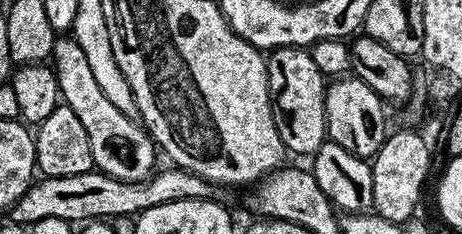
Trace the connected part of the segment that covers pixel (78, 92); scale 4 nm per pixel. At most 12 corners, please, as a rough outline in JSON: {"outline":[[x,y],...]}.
{"outline":[[55,38],[61,102],[76,113],[95,168],[139,183],[155,170],[145,126],[100,89],[84,49]]}

